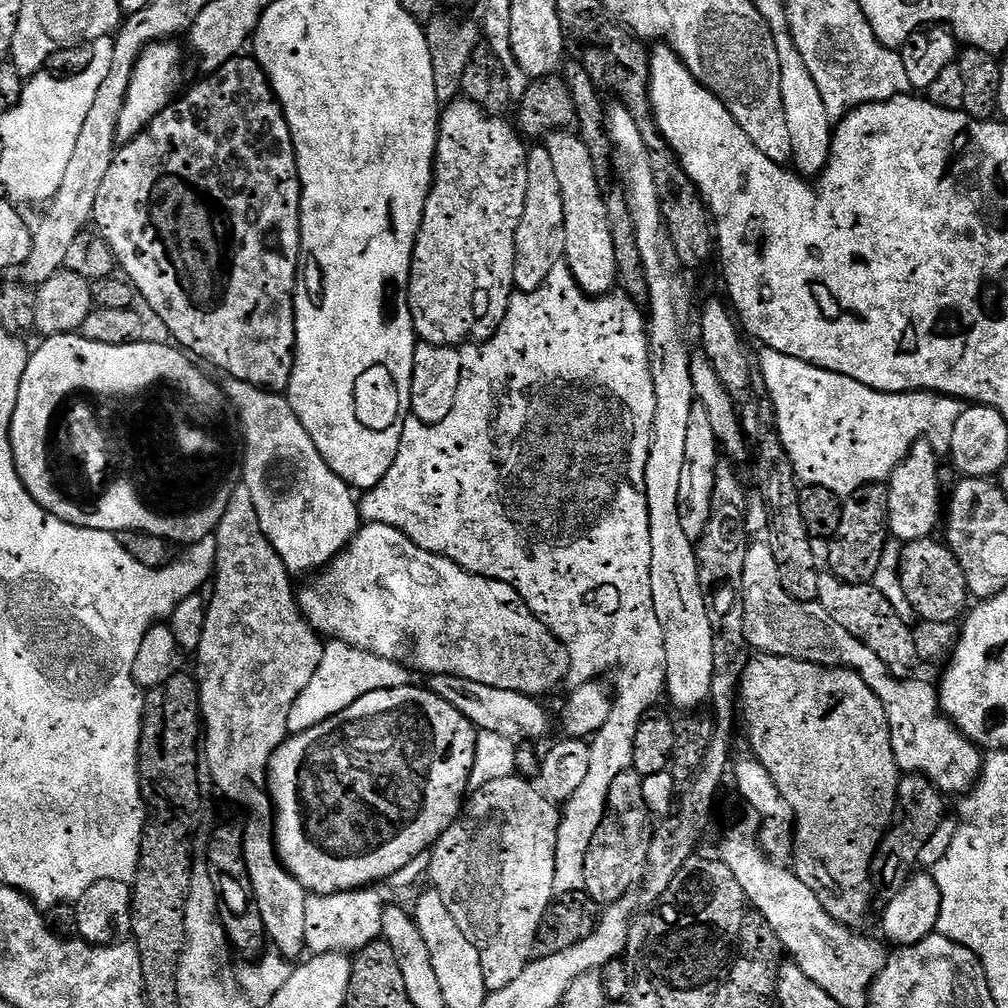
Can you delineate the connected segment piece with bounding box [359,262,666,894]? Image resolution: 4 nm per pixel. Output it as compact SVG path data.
M561 262L554 266L554 270L550 270L550 274L546 278L546 282L538 290L526 292L523 294L513 295L512 305L508 308L508 313L503 322L500 323L500 329L496 331L490 339L483 342L469 342L463 345L460 357L462 358L462 382L458 390L458 398L454 410L450 410L450 414L446 418L442 418L442 422L437 424L424 424L420 420L410 418L404 427L402 434L402 446L398 450L398 458L394 462L394 466L390 466L390 470L386 470L386 478L382 478L382 482L378 482L378 486L367 489L363 493L359 506L365 521L374 524L390 524L406 533L418 546L422 546L431 552L438 552L441 556L449 556L456 564L467 568L469 572L477 572L480 576L486 576L490 580L501 580L507 584L512 584L518 591L520 596L530 606L530 610L539 620L544 621L544 625L560 640L561 644L568 649L568 659L570 661L571 676L570 680L573 685L595 681L597 678L603 677L603 672L610 668L616 668L619 664L625 664L630 670L630 686L626 687L619 695L615 695L612 710L610 712L609 721L599 730L591 741L590 767L589 773L586 774L585 781L578 790L574 792L568 801L565 801L561 811L561 818L558 832L558 846L555 850L555 890L558 894L566 892L575 892L585 887L585 864L588 850L592 844L592 839L598 828L606 816L607 798L610 792L612 781L618 774L632 768L636 734L639 732L641 722L648 715L650 709L656 703L656 695L663 693L666 688L666 642L664 641L664 631L662 630L662 622L658 622L658 614L654 610L654 594L650 586L650 566L652 565L652 542L650 538L650 518L648 517L648 499L646 498L646 466L650 458L652 450L652 431L654 430L655 414L656 414L656 390L654 388L654 378L652 377L652 353L648 343L648 325L646 316L640 313L640 308L628 296L623 296L620 290L613 291L610 296L587 296L580 289L580 284L576 281L577 274L567 263Z

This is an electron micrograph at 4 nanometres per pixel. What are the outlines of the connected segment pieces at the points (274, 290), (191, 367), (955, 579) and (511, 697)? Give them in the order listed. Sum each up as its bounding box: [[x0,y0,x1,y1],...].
[[92,55,304,390],[12,332,244,546],[899,539,970,623],[431,676,552,742]]

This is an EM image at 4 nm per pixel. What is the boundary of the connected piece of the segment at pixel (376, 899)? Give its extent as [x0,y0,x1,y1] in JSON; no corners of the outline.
[305,886,386,954]

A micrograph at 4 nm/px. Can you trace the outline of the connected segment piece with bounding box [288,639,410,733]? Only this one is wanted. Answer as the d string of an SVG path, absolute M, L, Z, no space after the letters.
M329 639L324 646L322 662L310 680L310 686L302 690L302 694L294 702L290 712L289 729L293 733L306 730L310 726L318 726L318 722L326 722L326 718L334 718L346 706L358 702L366 694L383 688L407 688L410 680L409 669L396 660L387 660L365 648L356 648L341 640Z

